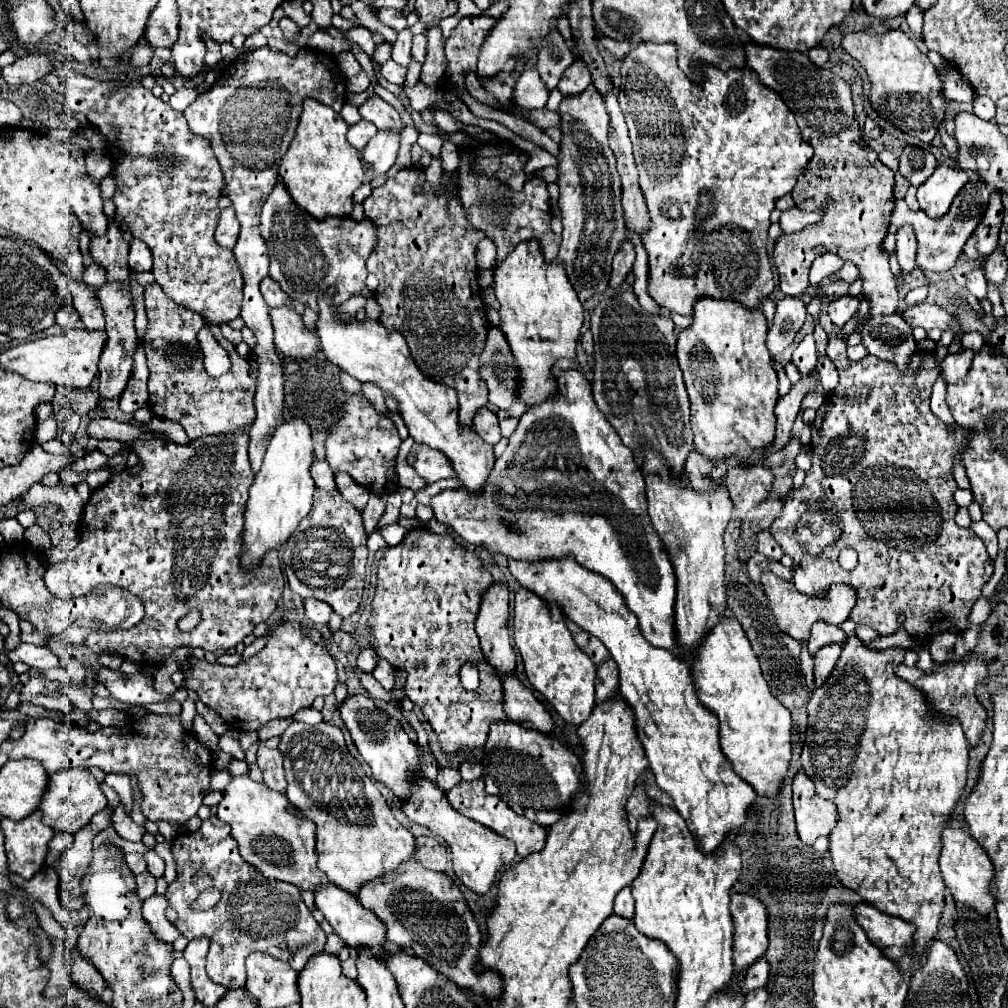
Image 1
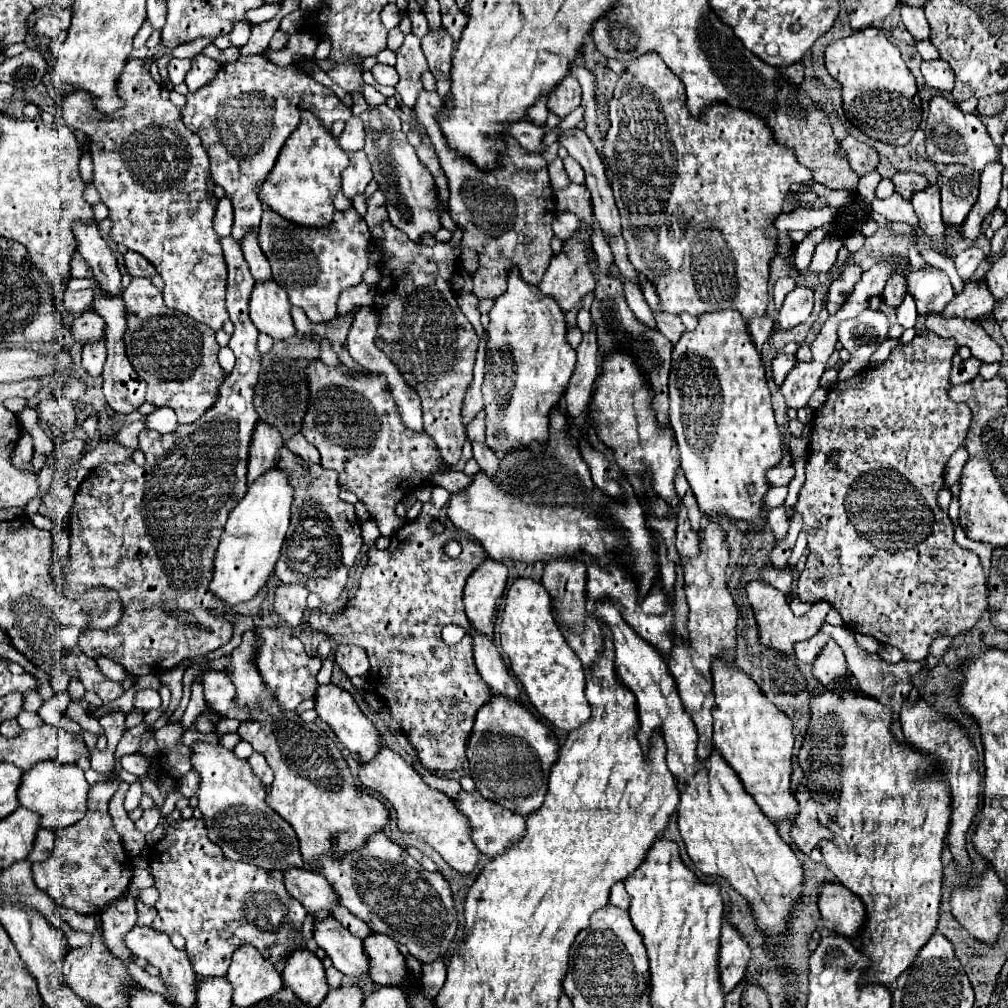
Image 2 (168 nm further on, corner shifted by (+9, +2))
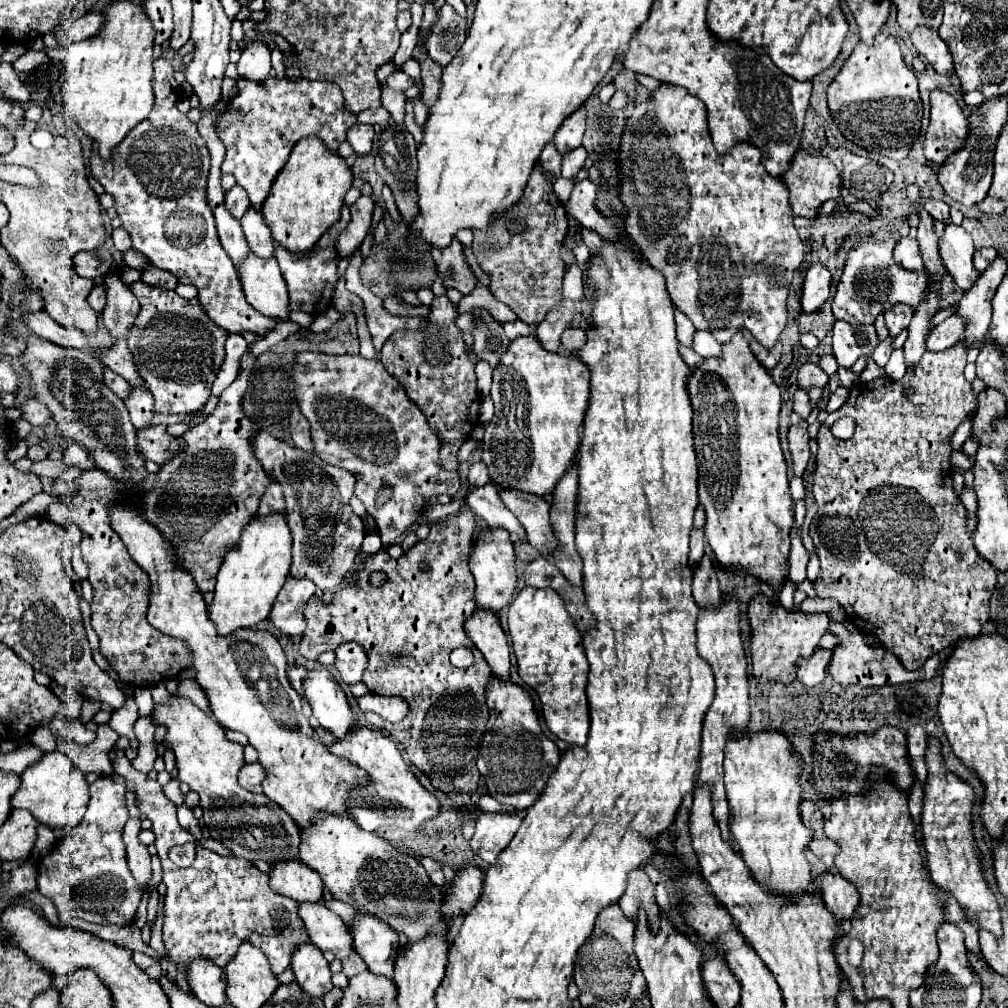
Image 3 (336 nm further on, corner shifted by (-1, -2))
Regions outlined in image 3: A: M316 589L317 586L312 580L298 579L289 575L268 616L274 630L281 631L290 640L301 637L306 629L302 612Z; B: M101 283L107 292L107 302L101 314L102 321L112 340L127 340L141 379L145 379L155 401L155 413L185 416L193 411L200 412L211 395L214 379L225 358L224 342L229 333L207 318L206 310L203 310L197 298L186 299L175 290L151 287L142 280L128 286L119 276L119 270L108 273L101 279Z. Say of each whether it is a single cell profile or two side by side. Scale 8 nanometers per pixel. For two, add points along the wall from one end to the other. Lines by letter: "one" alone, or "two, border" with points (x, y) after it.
A: one
B: two, border (129, 286), (130, 291), (137, 298), (140, 308), (126, 337), (127, 339)

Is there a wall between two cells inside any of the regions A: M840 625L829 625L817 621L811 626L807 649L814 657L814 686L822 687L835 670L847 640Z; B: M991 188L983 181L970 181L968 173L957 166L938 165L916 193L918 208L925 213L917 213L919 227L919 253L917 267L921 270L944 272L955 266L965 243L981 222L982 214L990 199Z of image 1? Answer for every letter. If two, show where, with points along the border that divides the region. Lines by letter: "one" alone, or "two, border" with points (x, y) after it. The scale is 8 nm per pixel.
A: two, border (845, 639), (823, 646), (813, 656)
B: two, border (969, 181), (956, 193), (947, 212), (942, 216), (934, 218), (928, 216), (925, 212)

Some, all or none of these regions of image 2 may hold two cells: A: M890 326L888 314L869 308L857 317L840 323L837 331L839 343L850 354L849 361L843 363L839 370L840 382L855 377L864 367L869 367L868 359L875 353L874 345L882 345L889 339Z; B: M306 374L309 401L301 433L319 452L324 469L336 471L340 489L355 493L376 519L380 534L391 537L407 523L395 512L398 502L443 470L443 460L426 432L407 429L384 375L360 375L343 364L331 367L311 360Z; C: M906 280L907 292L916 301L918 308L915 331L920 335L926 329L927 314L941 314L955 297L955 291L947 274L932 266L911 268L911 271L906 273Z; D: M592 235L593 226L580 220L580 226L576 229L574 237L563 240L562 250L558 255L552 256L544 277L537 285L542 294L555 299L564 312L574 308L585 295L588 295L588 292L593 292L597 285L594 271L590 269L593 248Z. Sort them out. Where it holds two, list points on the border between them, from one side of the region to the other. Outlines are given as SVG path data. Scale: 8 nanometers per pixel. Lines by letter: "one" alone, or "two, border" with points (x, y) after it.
A: one
B: one
C: one
D: one

